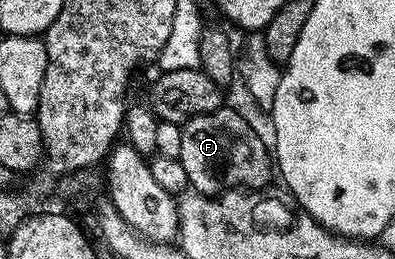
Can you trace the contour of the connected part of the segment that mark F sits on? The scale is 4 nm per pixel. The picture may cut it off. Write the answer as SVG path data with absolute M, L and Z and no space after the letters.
M222 105L217 111L189 119L181 127L181 158L183 170L189 178L188 186L198 195L210 197L220 195L223 191L234 189L265 189L269 183L269 167L271 171L271 151L257 131L237 111L228 111Z

